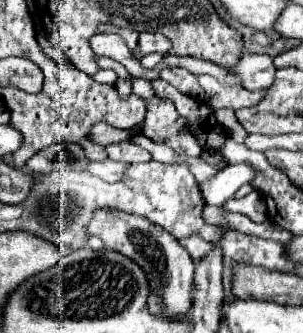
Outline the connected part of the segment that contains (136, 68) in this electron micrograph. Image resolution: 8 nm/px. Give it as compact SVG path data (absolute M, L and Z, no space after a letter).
M98 33L90 39L90 45L92 45L92 51L96 55L104 55L104 57L110 57L114 61L120 61L126 71L130 75L136 75L136 77L144 77L148 81L152 79L158 79L158 71L146 71L140 67L140 61L136 61L132 55L130 55L130 49L128 45L122 41L122 37L118 35L110 35L110 33Z

